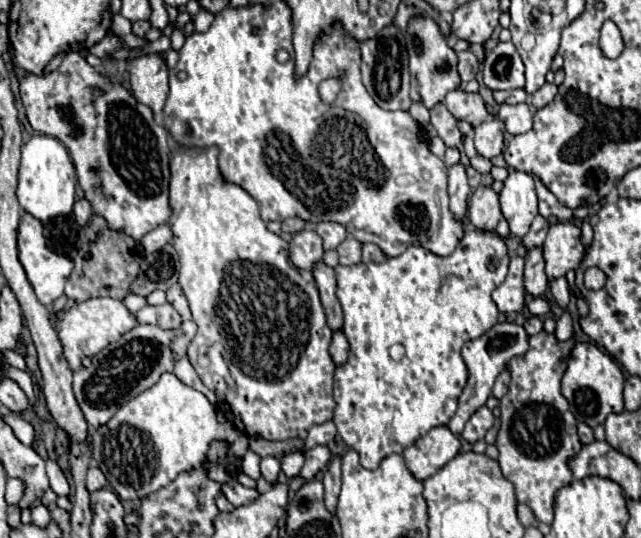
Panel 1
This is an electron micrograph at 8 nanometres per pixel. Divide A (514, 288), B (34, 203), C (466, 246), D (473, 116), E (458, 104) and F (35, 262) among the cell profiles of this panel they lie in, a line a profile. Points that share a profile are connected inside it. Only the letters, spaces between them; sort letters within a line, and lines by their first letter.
A
B
C
D E
F

